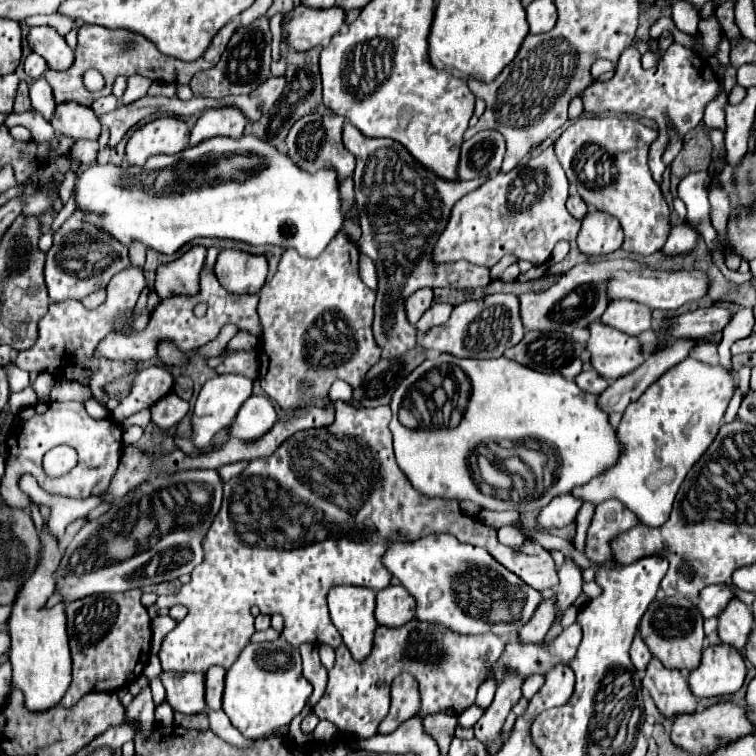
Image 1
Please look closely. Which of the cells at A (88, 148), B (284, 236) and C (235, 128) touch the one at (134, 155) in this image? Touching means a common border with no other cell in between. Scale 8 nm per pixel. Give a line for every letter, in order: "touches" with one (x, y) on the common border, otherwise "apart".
A: apart
B: touches (164, 154)
C: touches (189, 137)

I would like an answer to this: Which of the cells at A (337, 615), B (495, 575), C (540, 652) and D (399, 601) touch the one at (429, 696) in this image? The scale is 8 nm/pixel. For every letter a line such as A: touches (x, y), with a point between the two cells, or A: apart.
A: touches (368, 653)
B: touches (480, 634)
C: touches (497, 658)
D: touches (394, 627)

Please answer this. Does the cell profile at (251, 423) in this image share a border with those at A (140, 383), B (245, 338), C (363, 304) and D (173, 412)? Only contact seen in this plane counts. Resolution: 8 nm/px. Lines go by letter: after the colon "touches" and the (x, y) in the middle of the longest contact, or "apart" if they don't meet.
A: apart
B: apart
C: touches (271, 399)
D: apart

